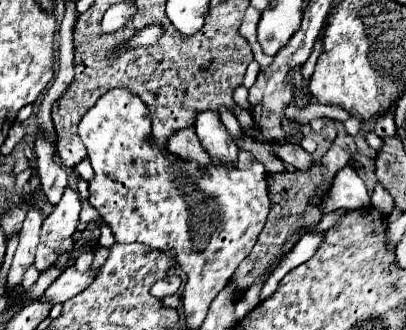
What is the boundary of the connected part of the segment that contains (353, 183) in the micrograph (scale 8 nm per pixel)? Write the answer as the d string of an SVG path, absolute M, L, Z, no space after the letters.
M348 165L344 167L332 185L332 191L322 201L322 211L332 213L336 209L362 209L370 205L370 197L364 181Z

